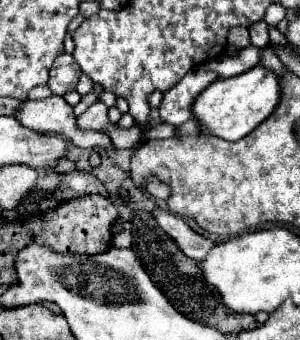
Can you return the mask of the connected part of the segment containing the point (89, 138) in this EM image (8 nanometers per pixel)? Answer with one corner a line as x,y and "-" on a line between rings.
50,96
36,102
26,100
20,112
16,112
16,118
20,120
20,124
24,122
24,126
30,130
66,136
80,148
100,146
108,150
108,144
112,144
112,140
106,138
106,134
78,128
72,106
62,96

